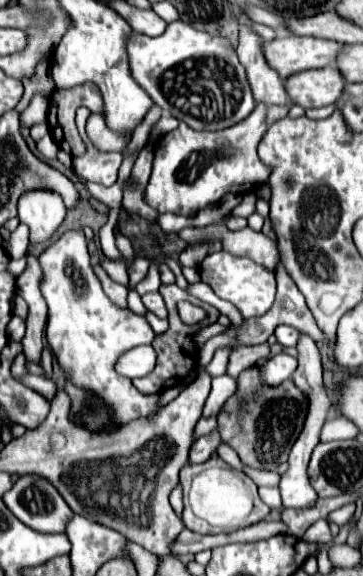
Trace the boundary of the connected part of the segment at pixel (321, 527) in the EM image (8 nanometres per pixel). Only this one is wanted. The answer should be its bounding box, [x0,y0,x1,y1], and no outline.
[303,520,331,542]

